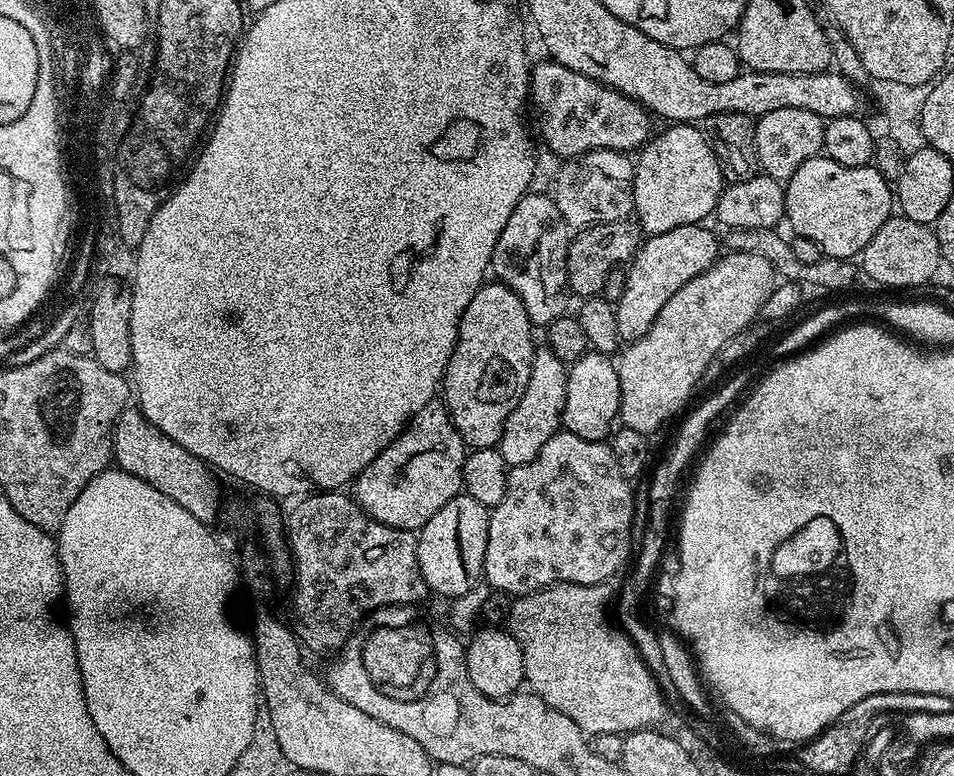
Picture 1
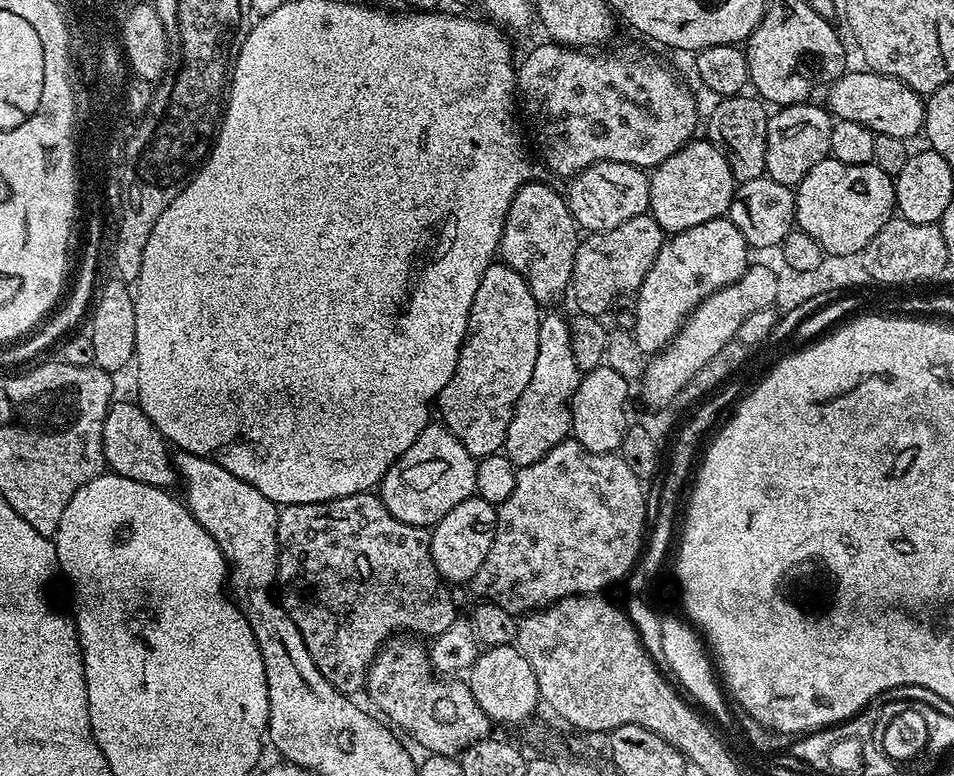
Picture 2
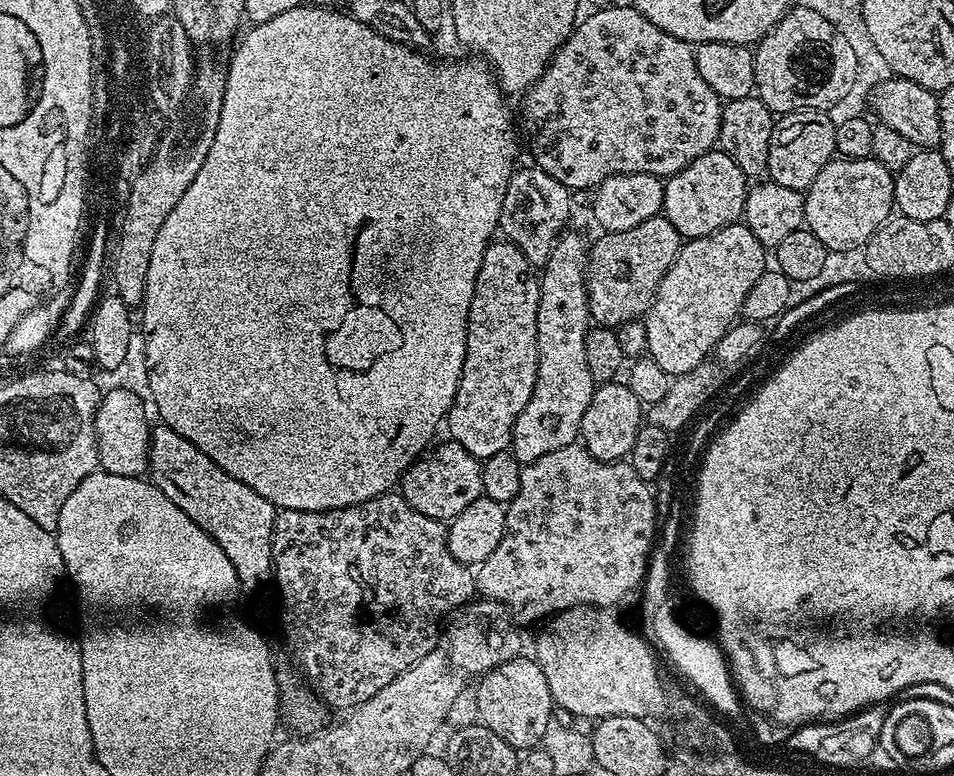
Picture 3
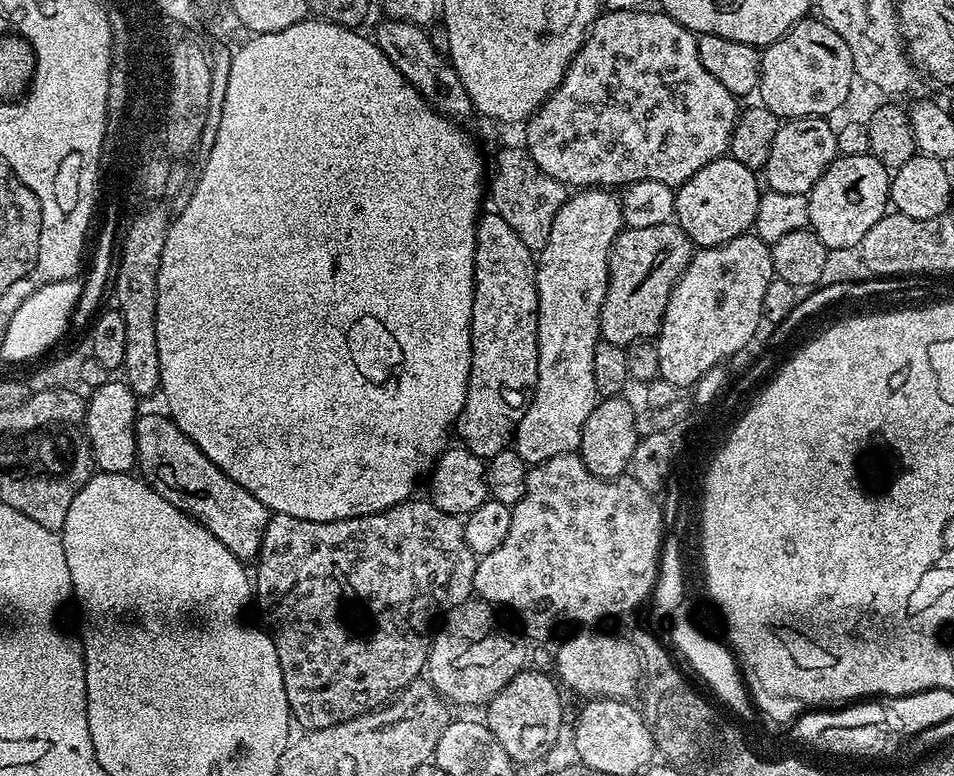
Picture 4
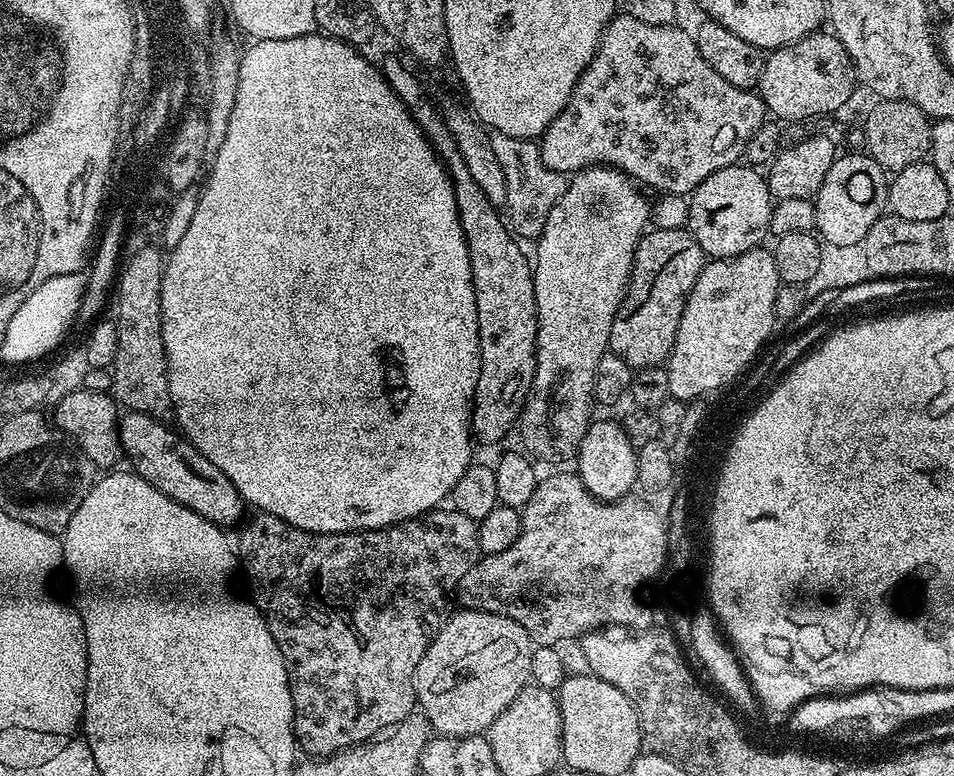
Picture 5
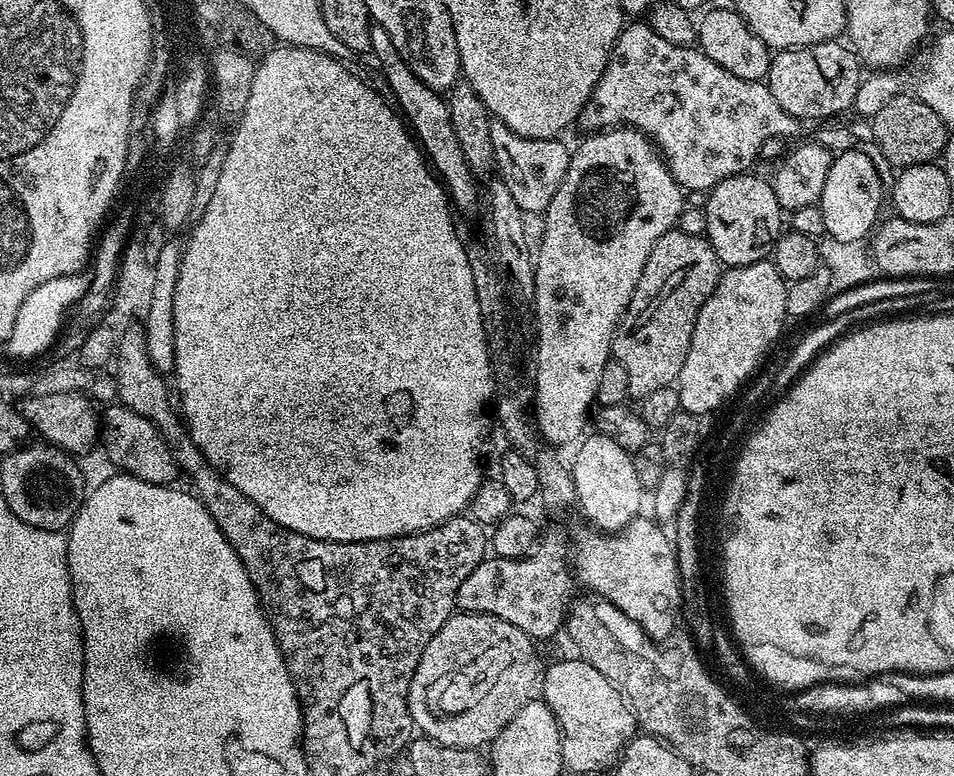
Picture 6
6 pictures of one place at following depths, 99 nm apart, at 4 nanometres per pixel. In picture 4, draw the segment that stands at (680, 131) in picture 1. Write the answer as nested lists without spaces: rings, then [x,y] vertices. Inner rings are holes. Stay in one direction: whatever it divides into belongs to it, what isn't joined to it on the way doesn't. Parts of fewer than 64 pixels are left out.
[[[730,154],[719,156],[702,166],[694,178],[675,189],[675,223],[680,225],[697,249],[725,244],[730,242],[730,238],[745,235],[755,225],[761,191],[761,181],[753,169],[742,166],[742,162]]]

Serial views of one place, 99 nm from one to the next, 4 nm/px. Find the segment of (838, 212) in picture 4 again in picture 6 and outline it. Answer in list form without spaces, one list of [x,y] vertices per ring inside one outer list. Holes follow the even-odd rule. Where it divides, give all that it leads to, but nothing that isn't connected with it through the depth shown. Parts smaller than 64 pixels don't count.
[[[860,150],[848,151],[841,151],[833,159],[830,174],[826,174],[826,186],[822,186],[818,207],[822,210],[825,233],[831,239],[838,242],[864,242],[881,219],[880,203],[886,200],[886,184],[880,180],[874,163],[866,154]]]

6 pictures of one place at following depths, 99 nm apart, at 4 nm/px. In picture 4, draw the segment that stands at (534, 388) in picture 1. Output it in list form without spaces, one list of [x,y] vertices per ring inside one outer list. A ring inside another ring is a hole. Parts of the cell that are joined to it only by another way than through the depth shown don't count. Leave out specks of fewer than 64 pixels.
[[[585,187],[583,190],[576,190],[569,195],[563,206],[554,214],[554,222],[550,226],[550,238],[544,248],[539,249],[536,261],[536,285],[538,286],[538,378],[536,388],[532,392],[532,399],[528,402],[528,408],[521,416],[516,426],[514,447],[516,453],[530,466],[546,462],[550,458],[558,458],[567,452],[576,452],[580,447],[582,438],[582,426],[586,418],[596,408],[598,393],[594,382],[594,350],[596,345],[601,343],[600,338],[600,307],[606,298],[606,286],[608,285],[608,251],[612,249],[612,243],[616,241],[616,235],[625,227],[624,215],[620,209],[620,196],[615,191],[602,187]]]

